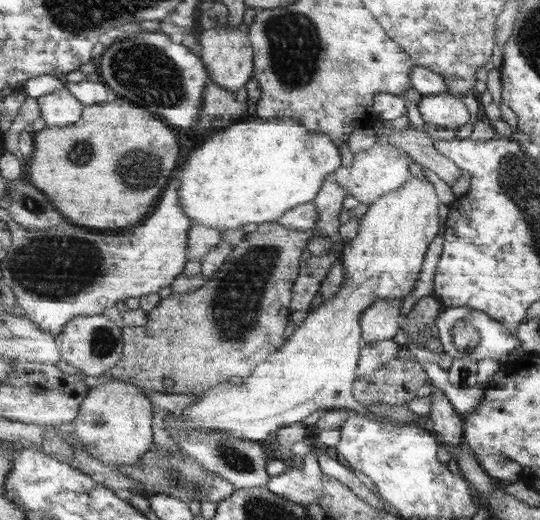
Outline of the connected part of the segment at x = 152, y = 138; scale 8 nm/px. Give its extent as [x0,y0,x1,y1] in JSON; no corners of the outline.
[27,97,182,231]

